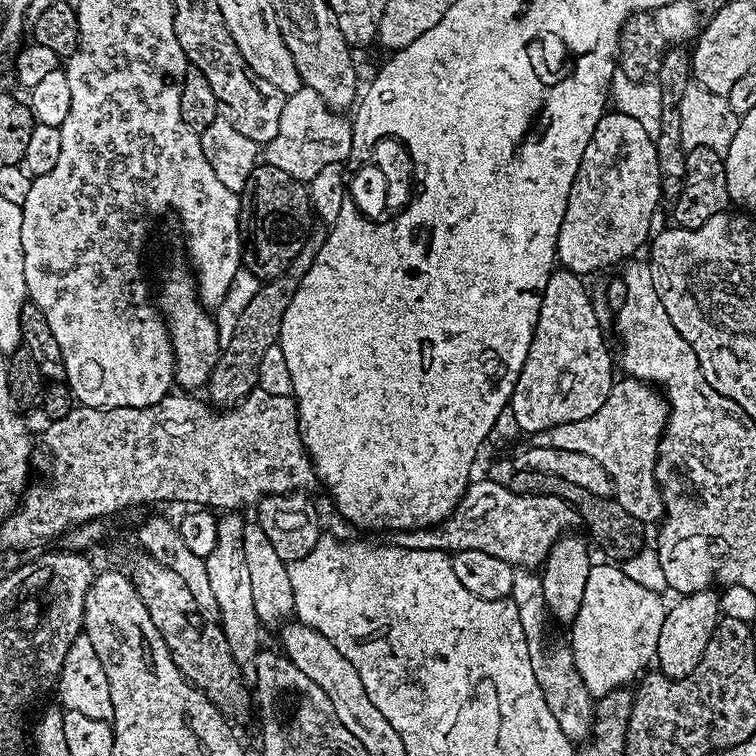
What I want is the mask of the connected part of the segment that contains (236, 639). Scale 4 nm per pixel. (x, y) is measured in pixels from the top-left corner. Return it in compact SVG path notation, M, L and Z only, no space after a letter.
M228 510L223 513L217 522L217 542L214 550L209 556L204 558L206 562L206 574L210 578L210 591L214 594L216 612L219 623L222 625L226 638L230 642L232 652L236 655L236 662L241 666L251 665L258 651L256 639L260 636L262 621L254 610L254 590L250 586L250 566L246 566L246 546L244 545L245 517L240 517L241 513L236 510Z

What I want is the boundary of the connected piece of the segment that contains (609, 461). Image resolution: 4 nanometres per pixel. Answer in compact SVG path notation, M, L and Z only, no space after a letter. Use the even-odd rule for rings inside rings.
M629 376L617 379L605 402L590 416L574 423L562 423L550 430L531 435L531 445L554 447L587 454L596 460L611 478L613 499L641 524L659 523L664 516L664 500L656 480L660 438L668 422L668 403L650 384Z

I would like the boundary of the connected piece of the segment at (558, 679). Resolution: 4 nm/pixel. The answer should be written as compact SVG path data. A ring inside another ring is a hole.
M532 570L514 571L514 586L510 599L514 602L514 606L518 606L518 622L522 622L522 634L526 634L530 666L534 666L534 678L538 678L542 698L546 698L546 706L550 706L550 714L554 714L555 721L568 740L587 741L591 737L594 723L594 692L589 681L578 670L576 653L571 647L551 648L548 645L550 617L540 576Z

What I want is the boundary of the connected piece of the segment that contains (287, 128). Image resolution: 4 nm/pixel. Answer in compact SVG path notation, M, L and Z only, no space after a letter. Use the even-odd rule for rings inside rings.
M301 87L284 101L282 118L278 122L278 134L269 144L263 145L263 163L286 170L293 180L307 182L325 166L344 164L352 149L352 120L337 110L314 90Z

